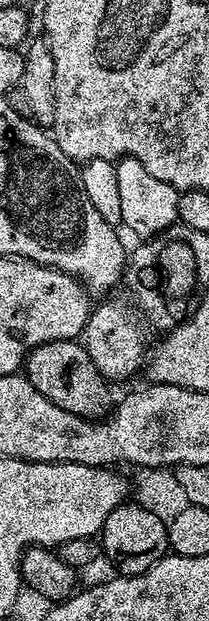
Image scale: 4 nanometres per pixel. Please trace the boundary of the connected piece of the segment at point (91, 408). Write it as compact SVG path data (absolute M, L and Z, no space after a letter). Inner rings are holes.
M63 338L29 350L22 370L30 384L34 384L50 404L58 404L58 408L66 408L66 412L100 420L113 409L114 397L108 391L109 383L100 375L98 368L94 368L90 352L79 341Z

